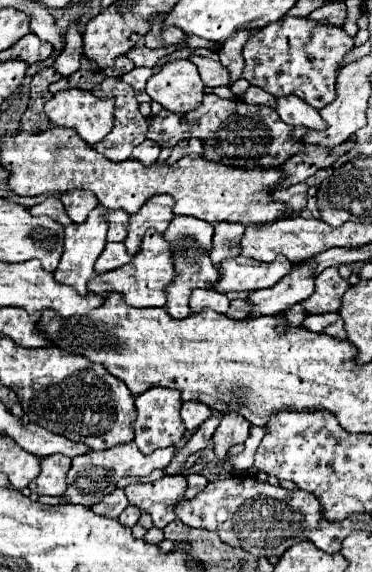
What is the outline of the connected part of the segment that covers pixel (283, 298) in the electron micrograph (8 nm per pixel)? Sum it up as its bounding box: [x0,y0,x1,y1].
[248,260,314,320]

